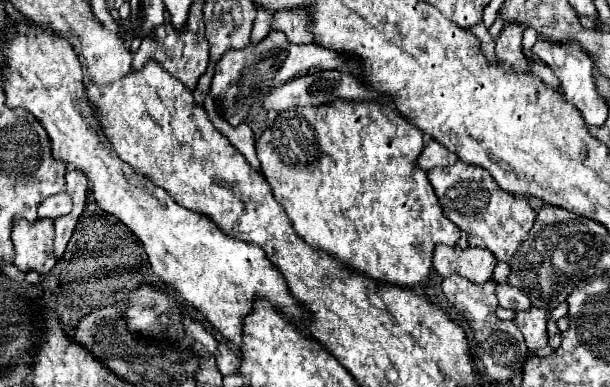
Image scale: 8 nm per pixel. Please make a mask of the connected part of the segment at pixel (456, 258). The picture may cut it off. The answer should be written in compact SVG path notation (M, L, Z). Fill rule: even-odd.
M436 246L434 258L432 258L434 270L442 276L448 278L452 274L458 274L474 284L484 284L492 280L494 268L498 264L496 256L492 252L482 250L482 248L450 248L450 246Z

